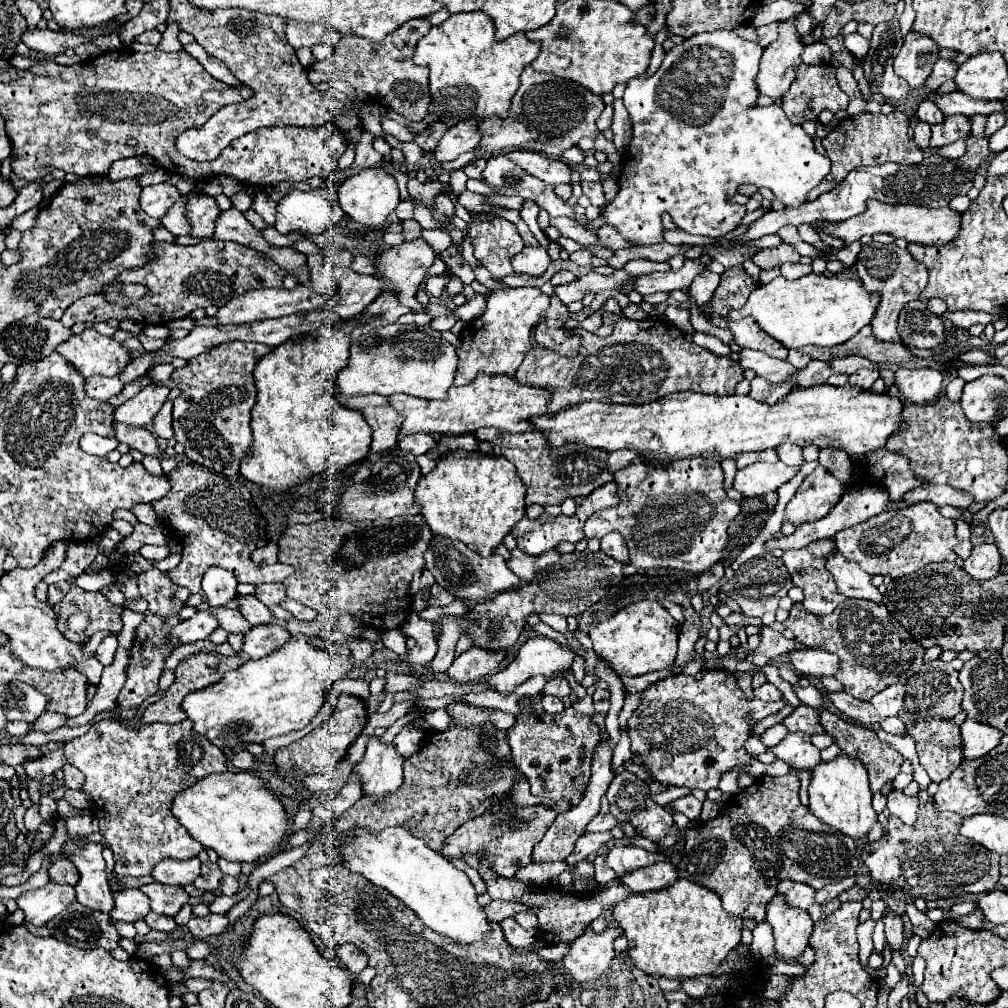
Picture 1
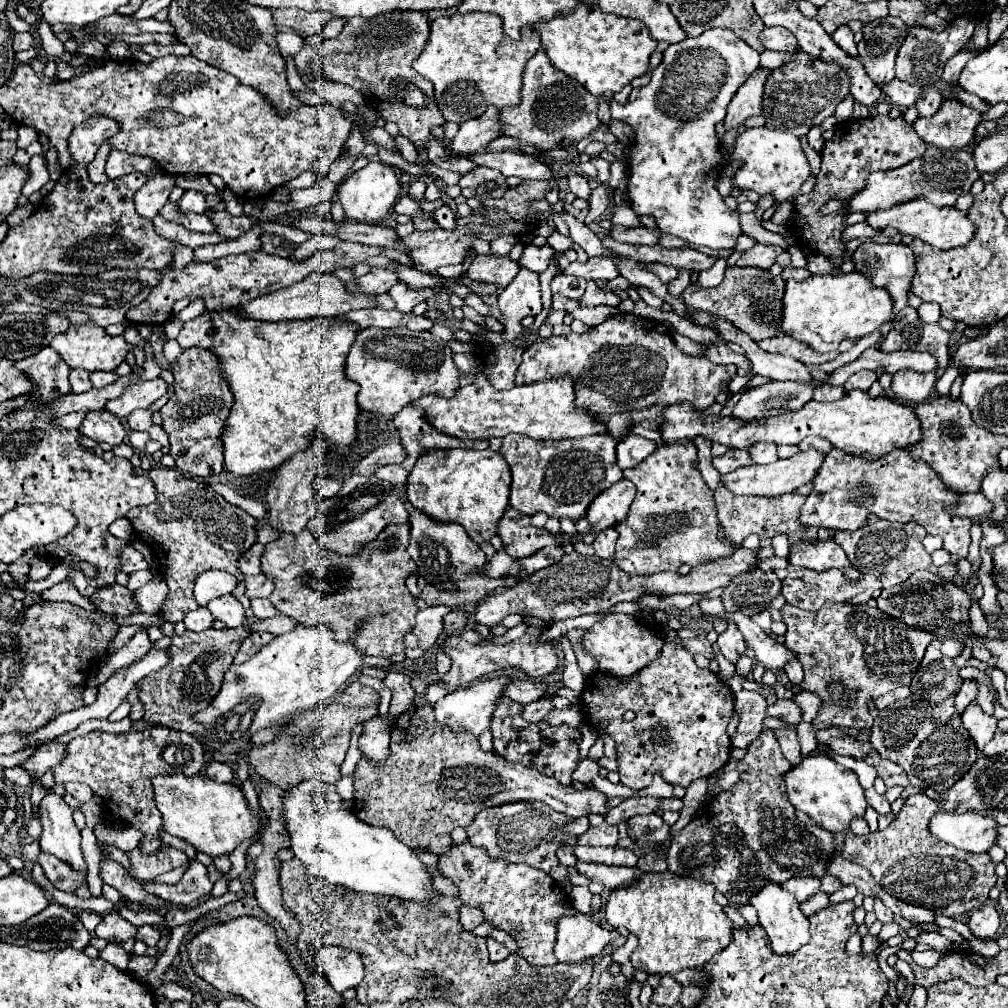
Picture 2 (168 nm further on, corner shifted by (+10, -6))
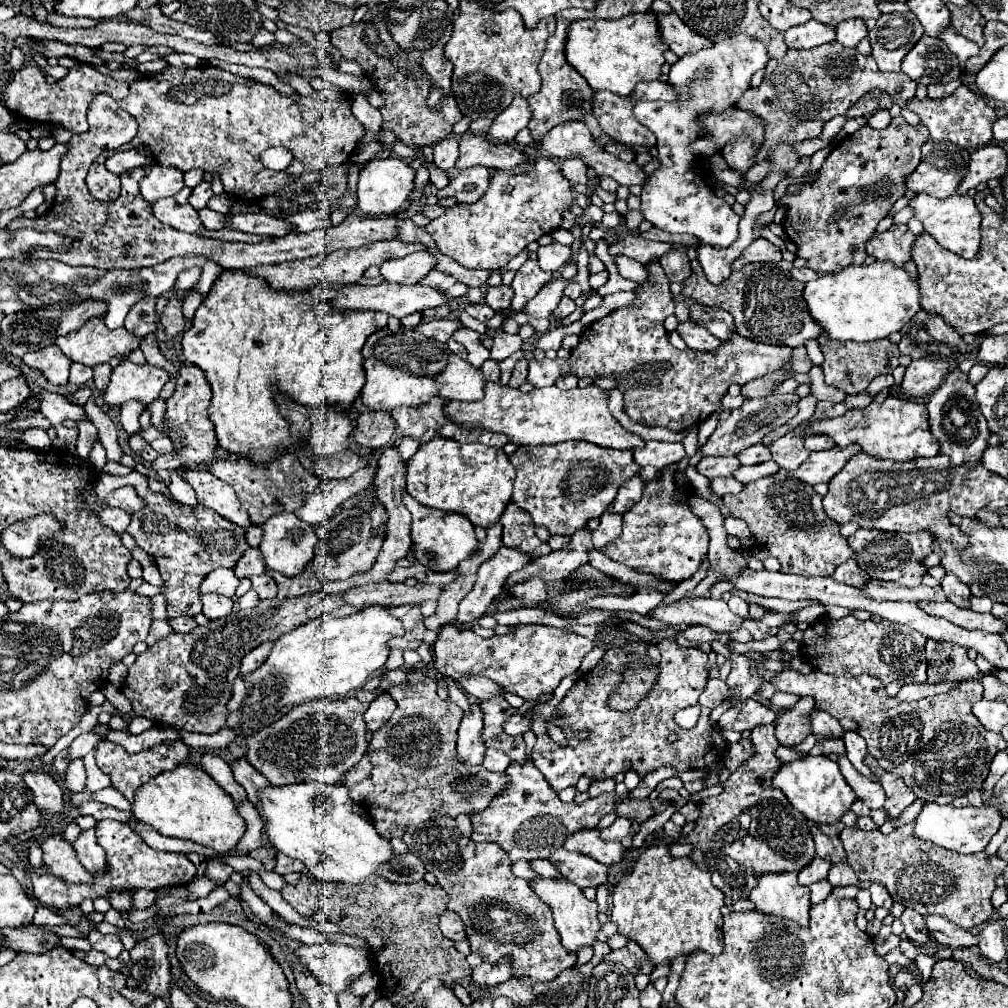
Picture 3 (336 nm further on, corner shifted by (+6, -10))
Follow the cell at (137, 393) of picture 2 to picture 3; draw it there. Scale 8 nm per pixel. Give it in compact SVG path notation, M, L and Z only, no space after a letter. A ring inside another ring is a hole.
M123 360L111 374L109 386L105 390L105 402L113 408L127 400L151 404L159 396L165 382L169 382L169 374L163 368Z

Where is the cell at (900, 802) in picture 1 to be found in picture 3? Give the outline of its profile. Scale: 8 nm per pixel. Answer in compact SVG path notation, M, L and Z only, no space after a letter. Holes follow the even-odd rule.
M847 756L839 758L837 762L841 766L841 772L843 772L847 784L853 788L853 792L857 794L857 798L863 800L865 806L869 806L869 808L881 808L883 802L885 802L885 790L877 782L873 782L873 780L865 778L863 774L859 774L853 768L853 764L849 762Z

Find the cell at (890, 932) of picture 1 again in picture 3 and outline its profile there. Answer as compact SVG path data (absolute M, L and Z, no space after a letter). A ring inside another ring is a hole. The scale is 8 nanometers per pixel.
M873 882L873 884L869 886L869 890L871 890L871 902L873 902L875 906L883 906L883 908L887 908L887 910L891 908L893 900L891 900L891 896L889 896L887 888L883 888L881 884Z

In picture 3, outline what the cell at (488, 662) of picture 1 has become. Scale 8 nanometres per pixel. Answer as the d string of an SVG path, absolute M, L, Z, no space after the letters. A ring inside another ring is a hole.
M447 624L447 628L441 628L439 638L433 644L433 656L435 668L455 682L465 676L485 676L507 692L533 702L543 692L553 692L565 676L577 672L583 656L593 648L595 642L585 636L541 624L515 626L511 632L491 638L481 638L467 626Z

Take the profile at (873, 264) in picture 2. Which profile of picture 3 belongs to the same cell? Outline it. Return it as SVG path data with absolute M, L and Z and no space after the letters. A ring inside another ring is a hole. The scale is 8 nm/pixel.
M907 224L891 226L889 230L875 234L867 240L867 254L877 260L891 260L895 266L903 266L911 260L911 246L915 242L915 234L907 228Z

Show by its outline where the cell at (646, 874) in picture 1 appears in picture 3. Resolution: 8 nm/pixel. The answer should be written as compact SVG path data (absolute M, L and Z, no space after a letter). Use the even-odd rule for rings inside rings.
M557 848L549 858L565 876L567 880L575 882L577 886L601 886L607 878L607 866L599 864L597 860L591 860L589 856L583 856L581 852L569 852L565 848Z

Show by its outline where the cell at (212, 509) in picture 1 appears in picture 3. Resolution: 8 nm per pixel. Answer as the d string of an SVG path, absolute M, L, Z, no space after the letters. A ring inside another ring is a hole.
M137 470L126 476L101 472L99 480L95 480L95 504L103 508L107 494L125 485L133 486L145 502L143 510L131 514L131 524L127 532L133 536L139 548L155 558L155 564L163 578L163 588L159 592L165 596L169 618L197 616L202 612L199 586L203 578L215 568L233 568L237 564L239 556L249 548L245 540L245 530L205 506L183 506L165 498L159 492L149 490L145 476Z

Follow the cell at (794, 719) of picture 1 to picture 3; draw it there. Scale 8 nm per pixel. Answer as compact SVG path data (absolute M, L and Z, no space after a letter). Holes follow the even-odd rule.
M759 724L759 728L753 728L751 740L753 740L753 746L757 748L757 754L727 778L723 792L719 796L713 796L701 802L701 814L699 814L695 830L679 840L679 842L689 842L695 846L689 858L699 868L711 870L713 886L733 900L747 898L747 892L755 888L755 874L763 874L769 870L771 872L801 872L815 856L815 844L809 834L807 818L789 804L789 800L785 798L781 790L771 788L771 778L781 766L781 762L775 758L775 750L779 742L775 740L773 724Z

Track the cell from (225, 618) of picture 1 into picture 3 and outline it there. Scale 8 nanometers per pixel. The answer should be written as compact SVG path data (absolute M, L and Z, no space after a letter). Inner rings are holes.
M169 618L169 626L173 628L173 632L181 632L181 634L187 634L187 632L191 632L195 626L197 626L197 622L193 620L193 618Z

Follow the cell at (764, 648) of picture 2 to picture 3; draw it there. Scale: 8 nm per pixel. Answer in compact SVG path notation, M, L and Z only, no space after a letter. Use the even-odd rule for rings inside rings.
M681 598L671 604L661 602L659 606L655 606L651 618L671 626L701 624L715 632L735 632L743 624L743 618L733 614L723 600L711 598Z

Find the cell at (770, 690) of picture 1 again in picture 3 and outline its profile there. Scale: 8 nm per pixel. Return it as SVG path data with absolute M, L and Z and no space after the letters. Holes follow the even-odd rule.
M813 710L811 726L813 726L813 734L815 736L821 734L823 738L843 738L843 734L845 734L839 720L827 712L821 712L821 710Z

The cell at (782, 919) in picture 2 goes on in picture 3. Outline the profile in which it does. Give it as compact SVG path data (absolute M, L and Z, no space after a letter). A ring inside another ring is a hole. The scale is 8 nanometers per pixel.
M797 872L761 874L749 900L763 914L783 916L799 926L809 926L809 888L799 884Z

